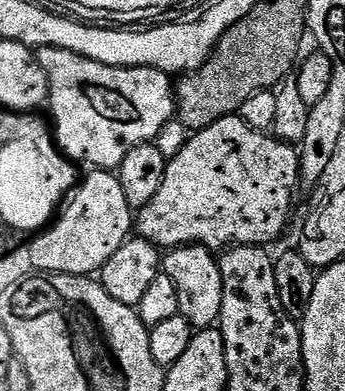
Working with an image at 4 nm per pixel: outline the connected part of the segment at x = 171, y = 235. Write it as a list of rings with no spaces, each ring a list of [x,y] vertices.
[[[241,114],[229,115],[204,130],[191,134],[184,149],[166,164],[164,185],[136,215],[136,231],[159,249],[201,245],[215,253],[235,245],[269,248],[286,231],[294,190],[299,190],[298,151],[265,130],[248,125]]]

